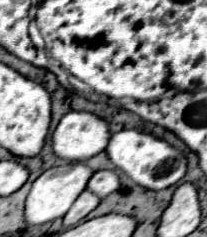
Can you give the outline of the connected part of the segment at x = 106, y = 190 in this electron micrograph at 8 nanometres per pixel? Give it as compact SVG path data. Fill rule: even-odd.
M97 171L87 183L87 189L91 193L95 193L99 199L115 193L119 187L121 187L121 183L119 183L119 177L115 171Z

